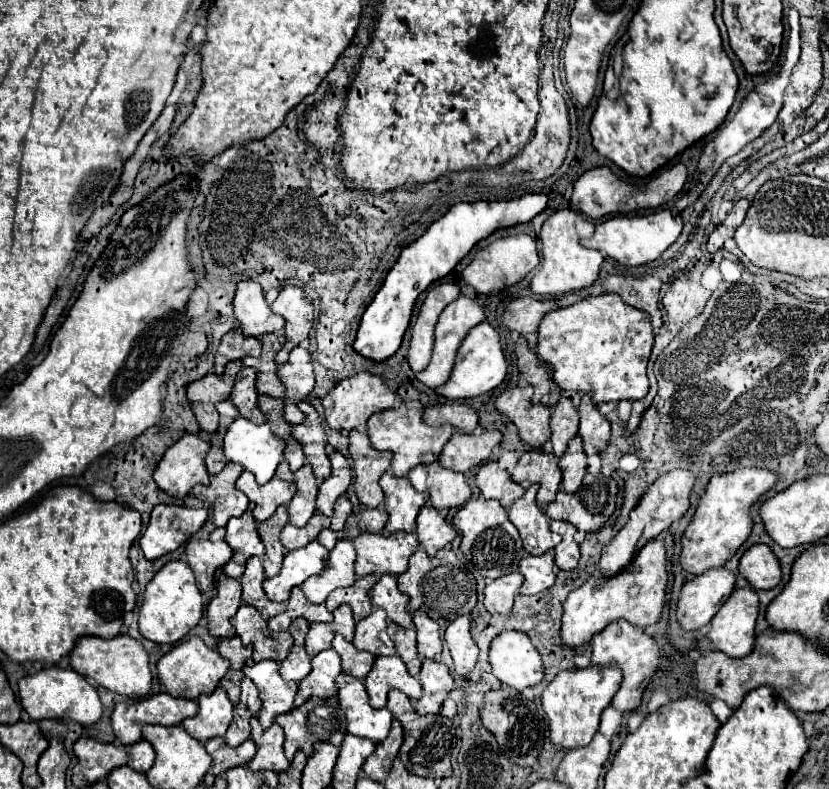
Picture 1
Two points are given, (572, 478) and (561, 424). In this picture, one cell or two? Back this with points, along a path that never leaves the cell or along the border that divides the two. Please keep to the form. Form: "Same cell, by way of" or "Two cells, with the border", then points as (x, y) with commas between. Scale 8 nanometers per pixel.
Two cells, with the border (558, 458), (561, 458), (563, 456), (563, 453), (565, 453), (565, 449), (567, 448), (569, 441), (573, 439), (575, 435), (578, 434)

